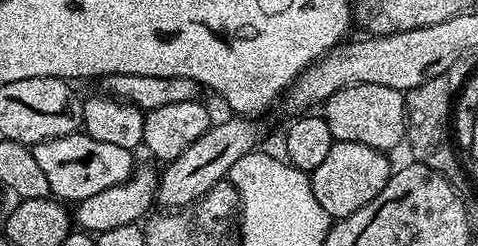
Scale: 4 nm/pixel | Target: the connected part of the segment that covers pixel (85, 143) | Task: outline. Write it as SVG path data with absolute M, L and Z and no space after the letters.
M87 133L42 141L32 147L32 152L38 165L44 170L52 195L61 201L79 201L94 197L94 193L102 193L102 189L125 183L134 170L133 152L122 149L122 145L106 145L106 141L94 141L94 137Z

